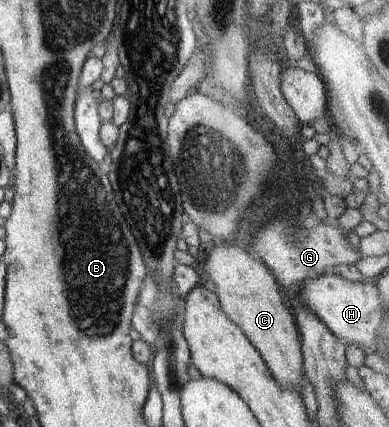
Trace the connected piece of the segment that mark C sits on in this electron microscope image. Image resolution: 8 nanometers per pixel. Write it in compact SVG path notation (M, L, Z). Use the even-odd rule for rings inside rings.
M219 245L209 253L203 271L207 271L209 279L215 283L214 292L223 311L257 348L278 384L282 388L295 388L301 394L304 367L300 333L291 307L267 266L239 246Z

